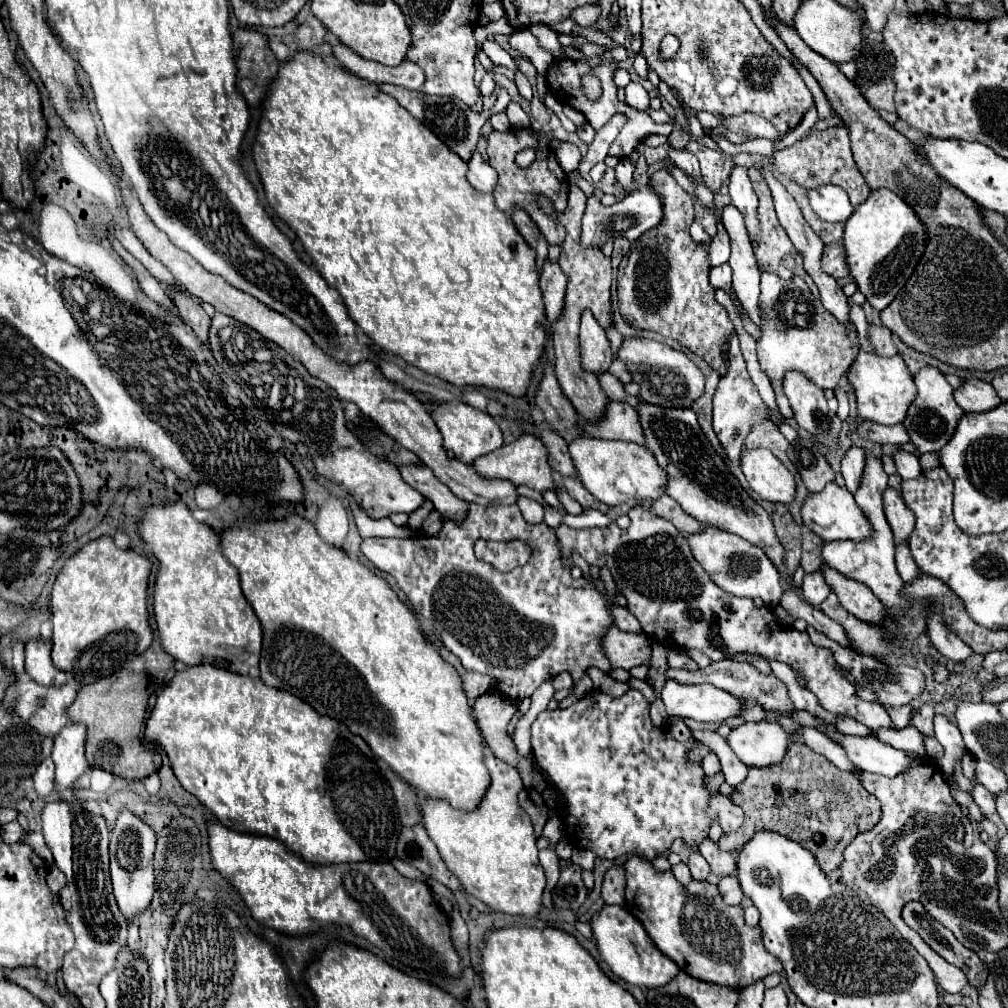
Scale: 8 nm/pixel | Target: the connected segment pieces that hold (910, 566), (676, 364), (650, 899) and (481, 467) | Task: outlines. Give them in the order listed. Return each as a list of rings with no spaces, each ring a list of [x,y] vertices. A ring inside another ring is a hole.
[[[908,546],[896,548],[896,568],[898,568],[902,580],[914,580],[918,576],[918,568],[910,556]]]
[[[624,338],[616,358],[620,358],[626,364],[628,372],[632,374],[632,382],[640,386],[638,396],[644,402],[666,408],[688,408],[704,392],[702,372],[682,352],[666,344],[648,338]]]
[[[632,856],[624,864],[624,870],[624,908],[644,924],[658,950],[692,978],[742,990],[772,972],[782,972],[780,960],[766,952],[760,928],[746,926],[744,908],[740,904],[726,904],[716,886],[700,880],[682,886],[672,872],[654,870],[654,866],[642,856]]]
[[[524,434],[524,436],[516,438],[514,442],[498,448],[496,452],[490,452],[490,454],[486,454],[482,458],[476,458],[472,466],[478,472],[478,476],[488,478],[488,480],[508,480],[514,486],[526,484],[526,486],[530,486],[530,488],[534,488],[538,492],[548,490],[548,488],[556,490],[556,486],[552,482],[552,476],[550,476],[552,470],[550,470],[550,466],[546,462],[546,448],[538,438],[534,438],[530,434]]]

